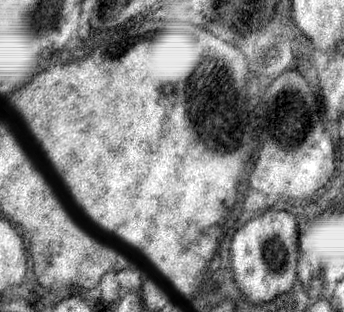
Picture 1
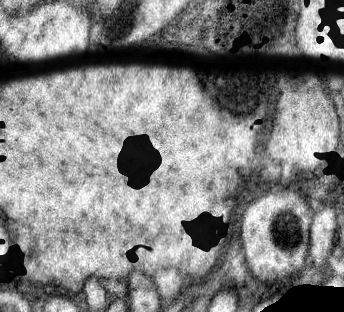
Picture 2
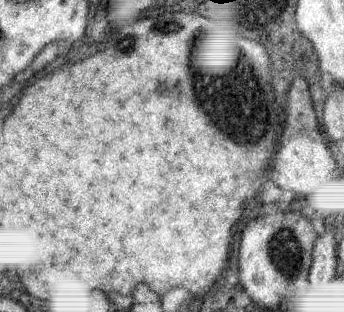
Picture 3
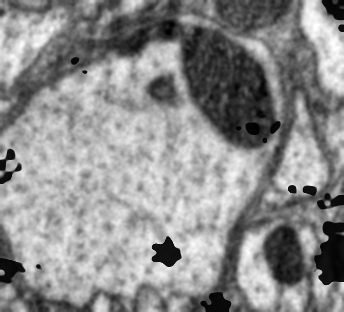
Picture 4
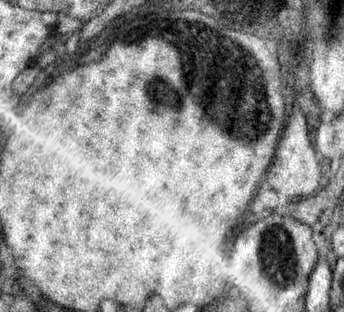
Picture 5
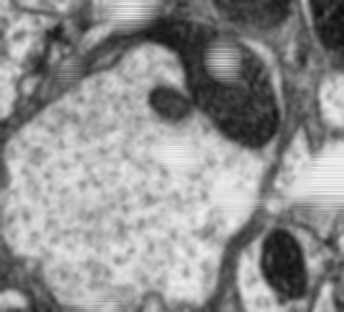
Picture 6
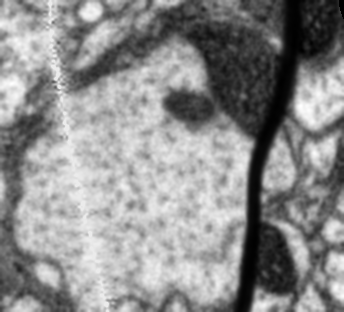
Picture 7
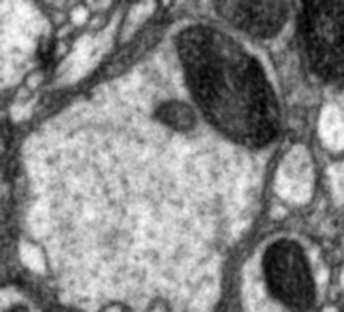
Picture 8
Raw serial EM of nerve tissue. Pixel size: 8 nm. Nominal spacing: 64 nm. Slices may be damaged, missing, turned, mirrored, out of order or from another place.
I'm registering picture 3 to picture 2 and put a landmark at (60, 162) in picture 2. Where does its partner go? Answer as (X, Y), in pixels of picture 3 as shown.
(60, 186)

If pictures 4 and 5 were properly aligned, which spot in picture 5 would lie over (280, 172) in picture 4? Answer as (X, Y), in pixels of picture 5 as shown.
(275, 168)

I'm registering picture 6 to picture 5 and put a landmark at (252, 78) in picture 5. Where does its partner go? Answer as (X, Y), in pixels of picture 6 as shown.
(257, 82)

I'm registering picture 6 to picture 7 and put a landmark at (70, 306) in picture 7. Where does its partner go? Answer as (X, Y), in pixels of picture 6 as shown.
(53, 295)

